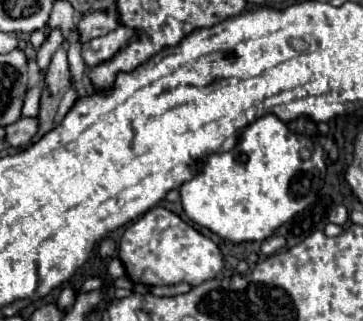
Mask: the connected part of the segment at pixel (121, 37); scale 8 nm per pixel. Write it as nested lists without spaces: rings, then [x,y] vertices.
[[[121,25],[107,35],[85,41],[83,43],[83,53],[81,53],[85,65],[87,67],[97,67],[105,61],[111,61],[119,51],[123,51],[129,45],[133,35],[135,35],[135,31],[131,27]]]

